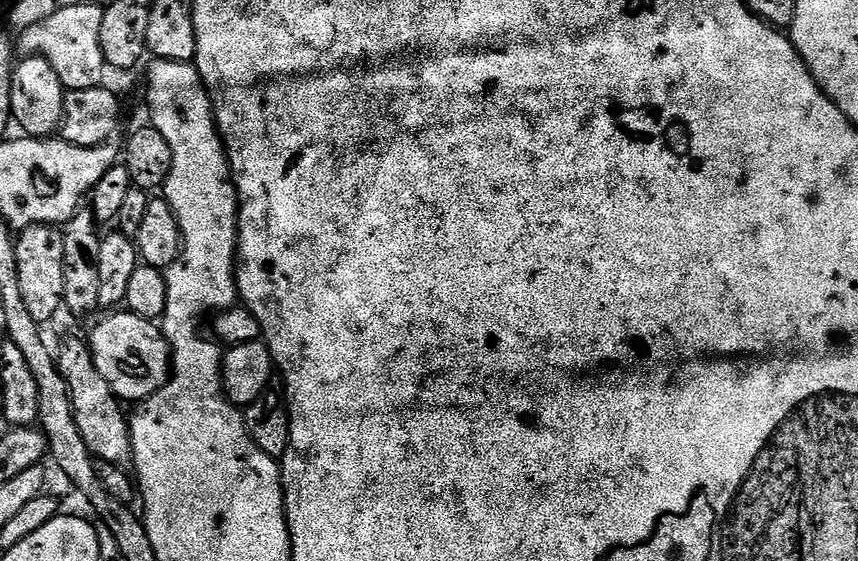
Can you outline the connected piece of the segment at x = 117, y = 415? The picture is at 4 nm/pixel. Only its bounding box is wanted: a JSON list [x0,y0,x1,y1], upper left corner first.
[55,336,132,466]

